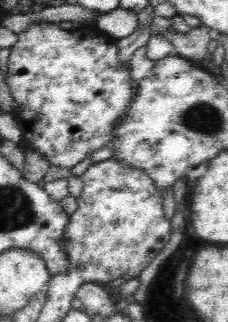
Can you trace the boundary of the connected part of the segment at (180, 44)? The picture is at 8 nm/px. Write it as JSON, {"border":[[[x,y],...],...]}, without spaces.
{"border":[[[171,25],[167,27],[160,31],[158,36],[164,36],[166,40],[169,40],[175,55],[189,60],[205,60],[211,56],[212,53],[209,53],[207,49],[211,40],[210,30],[205,25],[185,33],[175,31]]]}

